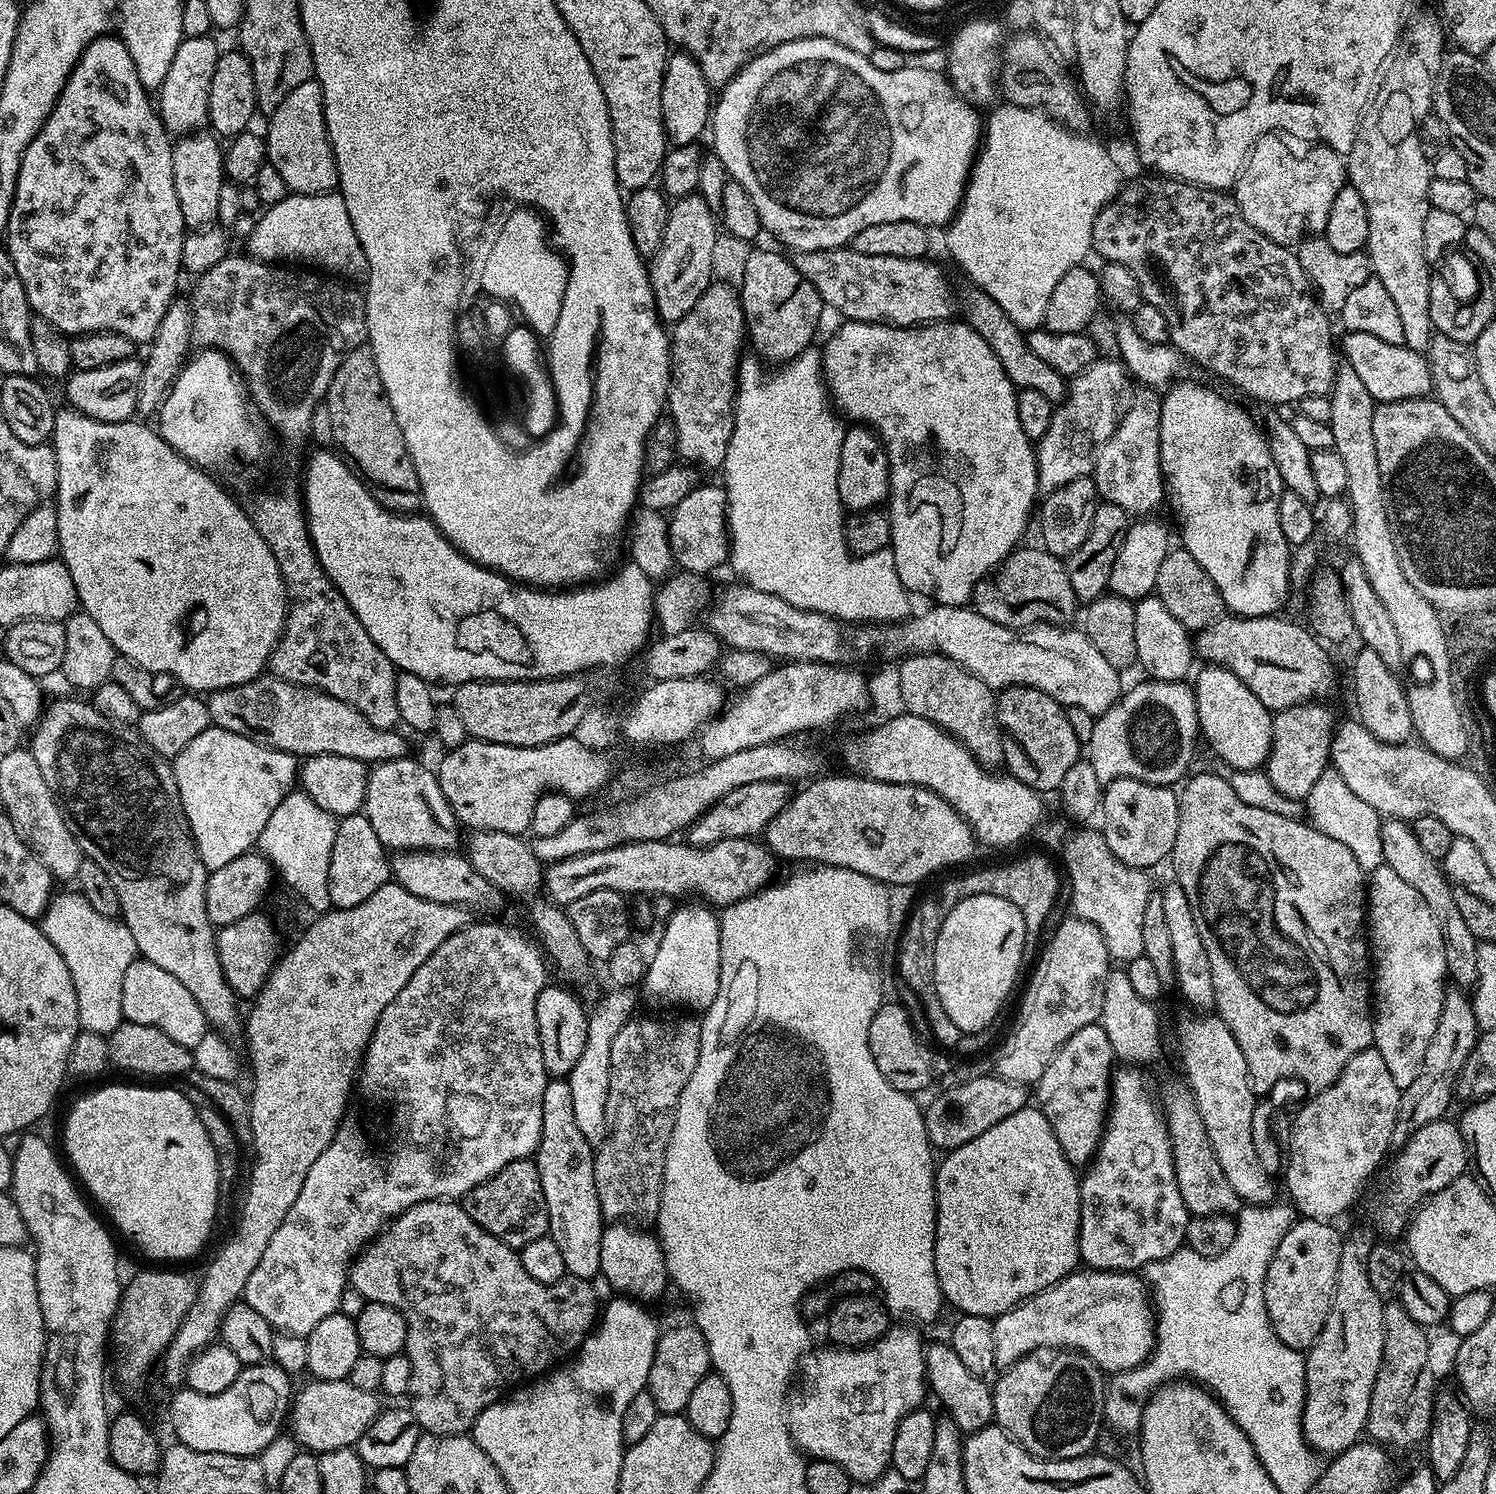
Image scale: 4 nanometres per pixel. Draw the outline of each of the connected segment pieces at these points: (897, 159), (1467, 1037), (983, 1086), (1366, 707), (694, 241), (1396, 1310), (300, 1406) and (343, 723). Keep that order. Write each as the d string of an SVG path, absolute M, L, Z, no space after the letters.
M815 36L786 42L761 52L732 81L723 85L721 92L724 93L721 96L719 93L710 117L710 136L712 132L712 144L716 147L713 148L714 155L720 159L729 177L739 182L746 194L750 194L750 202L754 202L754 210L758 210L761 229L765 233L773 232L785 244L785 249L793 248L793 253L826 251L851 245L858 230L866 230L866 226L878 226L878 222L918 222L929 230L935 230L939 224L947 225L960 211L968 177L972 174L972 165L982 143L982 116L957 94L952 81L943 71L935 72L932 68L915 66L893 72L877 70L867 56L846 50L846 46L836 40Z
M1449 987L1444 993L1442 1014L1438 1014L1438 1027L1434 1029L1434 1038L1430 1038L1430 1046L1426 1046L1426 1058L1418 1069L1414 1082L1410 1082L1410 1086L1401 1091L1398 1118L1394 1118L1391 1142L1393 1149L1403 1148L1404 1143L1415 1132L1422 1130L1422 1126L1430 1126L1430 1122L1445 1119L1449 1115L1448 1107L1456 1096L1456 1083L1460 1072L1466 1066L1466 1058L1470 1058L1470 1050L1474 1050L1480 1033L1471 995L1463 988Z
M995 1074L984 1075L969 1084L943 1090L924 1110L924 1125L926 1126L928 1140L935 1149L942 1148L944 1152L956 1149L973 1141L1010 1114L1027 1105L1025 1087L1008 1082Z
M1361 647L1360 653L1352 660L1352 696L1356 699L1356 712L1360 725L1374 738L1387 744L1403 744L1414 736L1408 693L1405 685L1400 685L1400 676L1392 672L1386 662L1374 650Z
M699 194L679 197L669 207L666 234L662 234L662 246L651 261L648 280L652 283L652 293L656 299L656 312L665 325L677 324L690 310L694 310L694 302L702 298L709 284L713 283L712 263L716 260L716 228L718 232L718 216Z
M1398 1302L1384 1305L1384 1345L1382 1366L1374 1378L1374 1394L1370 1394L1367 1435L1377 1444L1408 1448L1427 1437L1432 1425L1432 1372L1428 1369L1429 1333Z
M313 1379L311 1383L301 1392L299 1389L290 1404L290 1432L301 1449L319 1454L339 1448L351 1448L380 1417L381 1397L375 1392L358 1390L358 1386L351 1384L348 1379Z
M271 674L209 692L206 699L215 727L242 734L242 738L289 752L297 758L341 756L358 758L364 764L375 766L402 760L409 755L408 740L403 731L374 726L374 722L358 714L354 706L316 688L309 688L307 684L291 684L289 680L277 680Z

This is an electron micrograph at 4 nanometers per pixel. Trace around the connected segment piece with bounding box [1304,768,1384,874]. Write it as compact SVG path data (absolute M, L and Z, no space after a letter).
M1329 768L1322 777L1314 782L1313 789L1304 801L1304 810L1313 828L1326 834L1346 846L1358 861L1365 874L1370 874L1375 869L1383 867L1384 855L1382 854L1381 823L1382 817L1372 806L1367 806L1352 790L1336 769Z

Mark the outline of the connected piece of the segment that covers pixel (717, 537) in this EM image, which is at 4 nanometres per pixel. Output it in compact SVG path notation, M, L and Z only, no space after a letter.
M701 483L693 492L686 494L686 498L682 498L670 513L668 537L672 558L685 572L709 574L729 563L728 493L719 483L716 484Z

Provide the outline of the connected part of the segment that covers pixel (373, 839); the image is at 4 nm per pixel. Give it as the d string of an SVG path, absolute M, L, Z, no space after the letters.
M363 814L341 816L338 820L338 834L334 834L334 850L330 850L330 898L332 908L353 908L358 902L366 902L378 886L389 883L392 865L384 843L374 834L368 817Z

